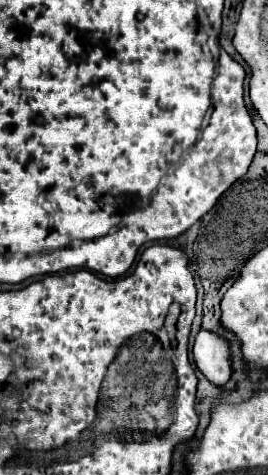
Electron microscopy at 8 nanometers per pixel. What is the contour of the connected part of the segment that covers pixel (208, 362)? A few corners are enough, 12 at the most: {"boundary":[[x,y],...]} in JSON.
{"boundary":[[199,331],[193,345],[197,369],[217,387],[231,377],[229,345]]}

